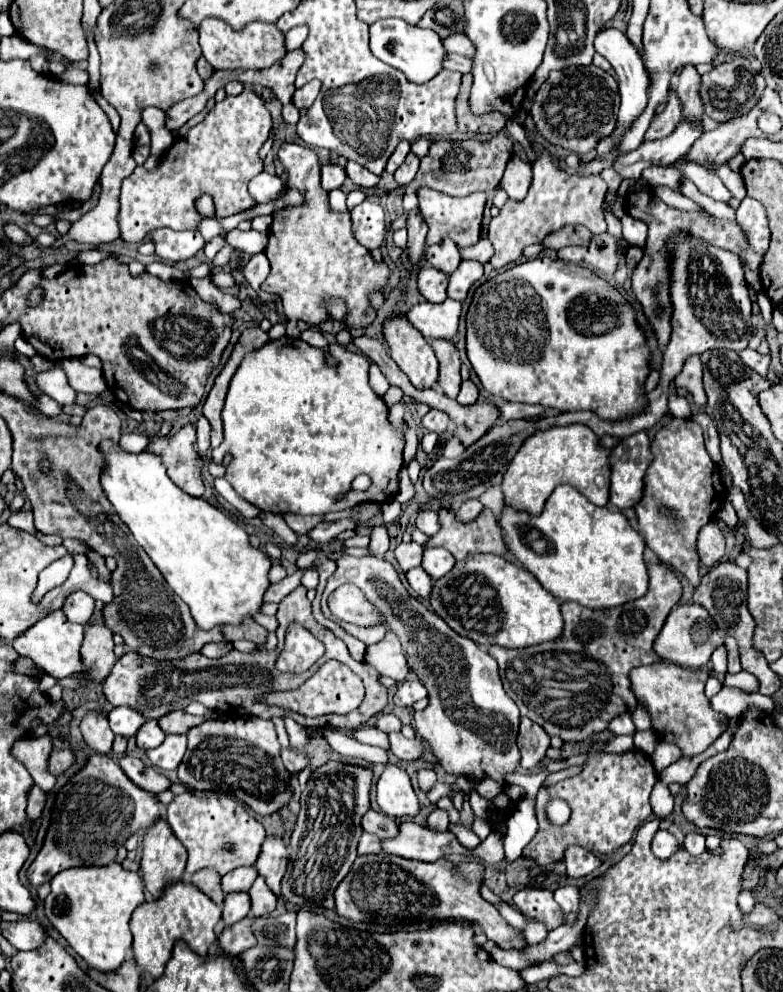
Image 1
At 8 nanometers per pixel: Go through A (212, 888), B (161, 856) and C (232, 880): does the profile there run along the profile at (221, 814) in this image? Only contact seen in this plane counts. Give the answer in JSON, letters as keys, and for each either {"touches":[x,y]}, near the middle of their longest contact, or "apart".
{"A":{"touches":[205,868]},"B":{"touches":[178,840]},"C":{"touches":[236,867]}}

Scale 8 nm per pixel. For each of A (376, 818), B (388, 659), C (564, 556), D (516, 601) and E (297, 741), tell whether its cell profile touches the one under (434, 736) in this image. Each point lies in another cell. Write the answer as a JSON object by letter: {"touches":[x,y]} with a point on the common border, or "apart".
{"A":"apart","B":{"touches":[399,641]},"C":"apart","D":{"touches":[457,632]},"E":"apart"}

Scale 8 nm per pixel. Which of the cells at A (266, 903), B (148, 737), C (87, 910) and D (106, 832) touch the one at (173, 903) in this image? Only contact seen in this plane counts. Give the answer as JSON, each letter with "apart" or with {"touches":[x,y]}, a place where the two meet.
{"A":"apart","B":"apart","C":{"touches":[130,919]},"D":"apart"}

